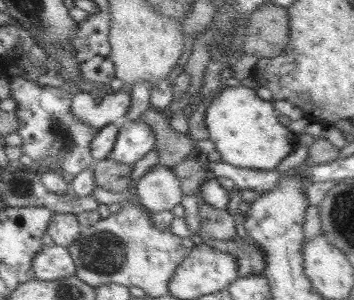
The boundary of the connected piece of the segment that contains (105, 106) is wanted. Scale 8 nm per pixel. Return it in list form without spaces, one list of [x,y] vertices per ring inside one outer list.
[[[74,89],[68,97],[68,114],[77,118],[77,121],[100,129],[124,120],[130,105],[130,95],[122,90],[95,101],[90,92]]]

